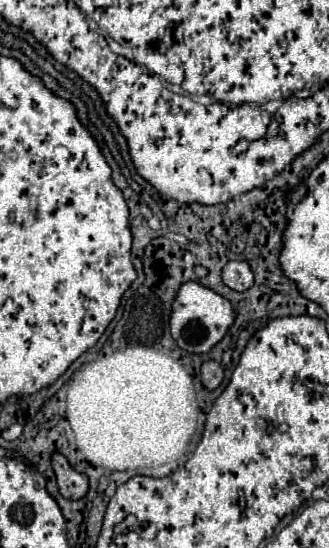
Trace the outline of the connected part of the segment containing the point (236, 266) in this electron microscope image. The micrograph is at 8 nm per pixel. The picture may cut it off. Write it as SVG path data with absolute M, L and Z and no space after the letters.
M232 260L224 266L222 280L228 288L232 288L236 292L244 292L244 290L252 288L252 284L254 284L254 276L252 276L250 266L246 262L238 262L238 260Z

